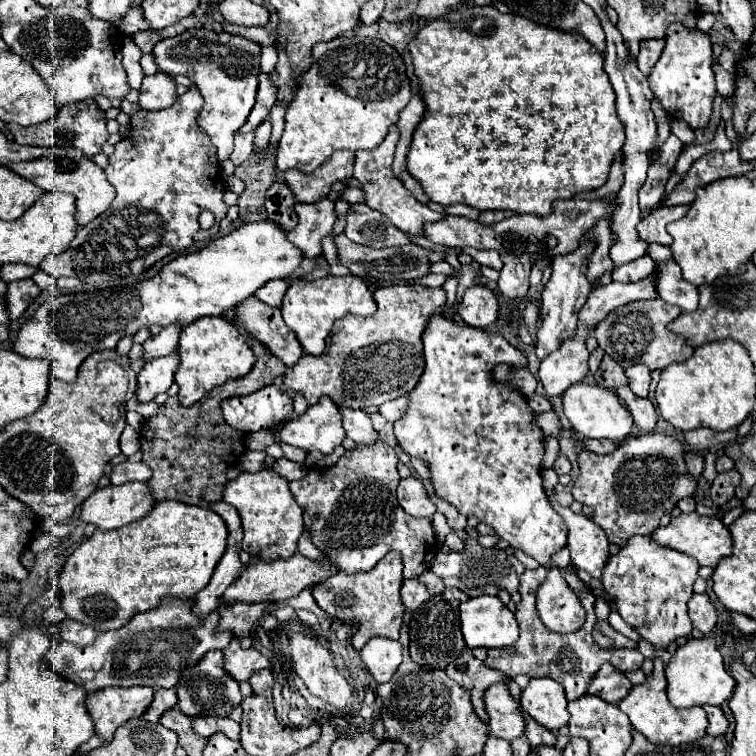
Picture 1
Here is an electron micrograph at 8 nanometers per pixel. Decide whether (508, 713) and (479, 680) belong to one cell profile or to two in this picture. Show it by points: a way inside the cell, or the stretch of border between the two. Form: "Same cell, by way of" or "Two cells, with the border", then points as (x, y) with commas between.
Two cells, with the border (487, 724), (489, 717), (485, 710), (484, 693), (490, 685), (505, 682)

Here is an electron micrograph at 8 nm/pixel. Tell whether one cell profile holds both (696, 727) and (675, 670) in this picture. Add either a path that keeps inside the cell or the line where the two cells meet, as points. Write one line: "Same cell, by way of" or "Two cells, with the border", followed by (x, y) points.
Two cells, with the border (665, 665), (666, 693), (672, 707), (685, 709), (703, 706)

